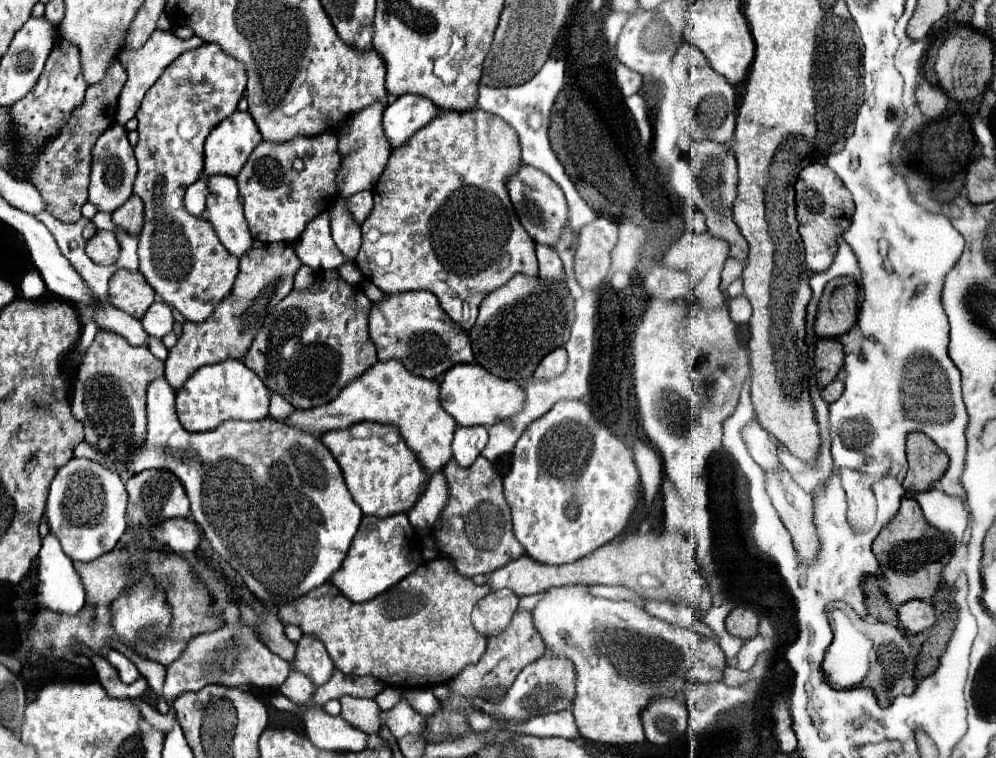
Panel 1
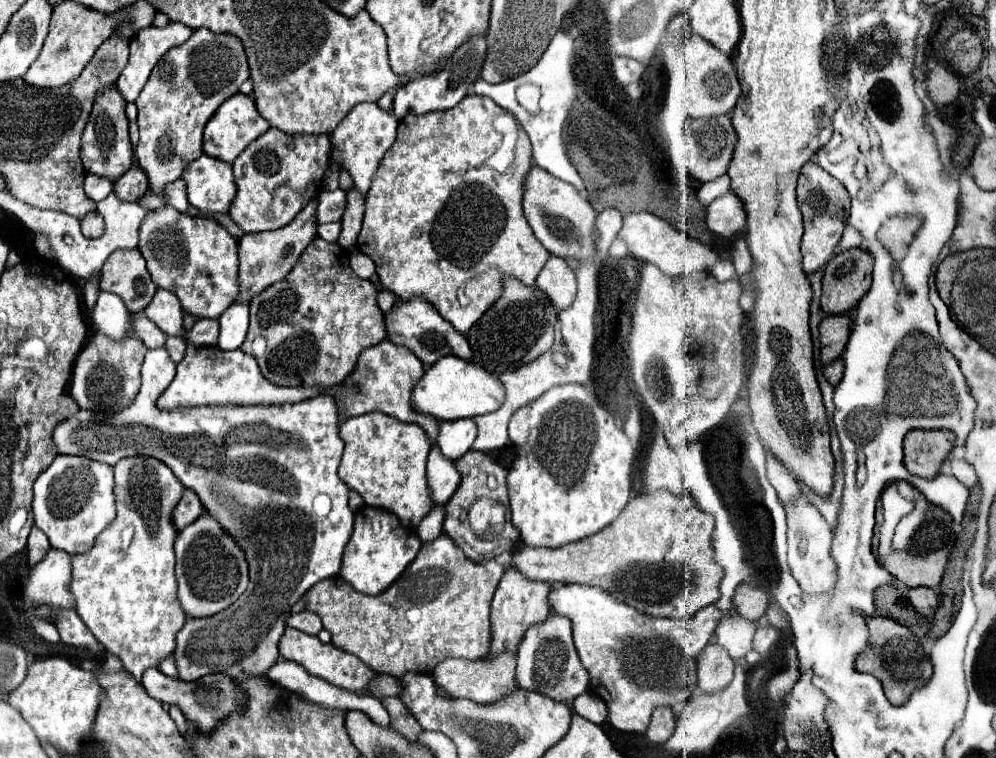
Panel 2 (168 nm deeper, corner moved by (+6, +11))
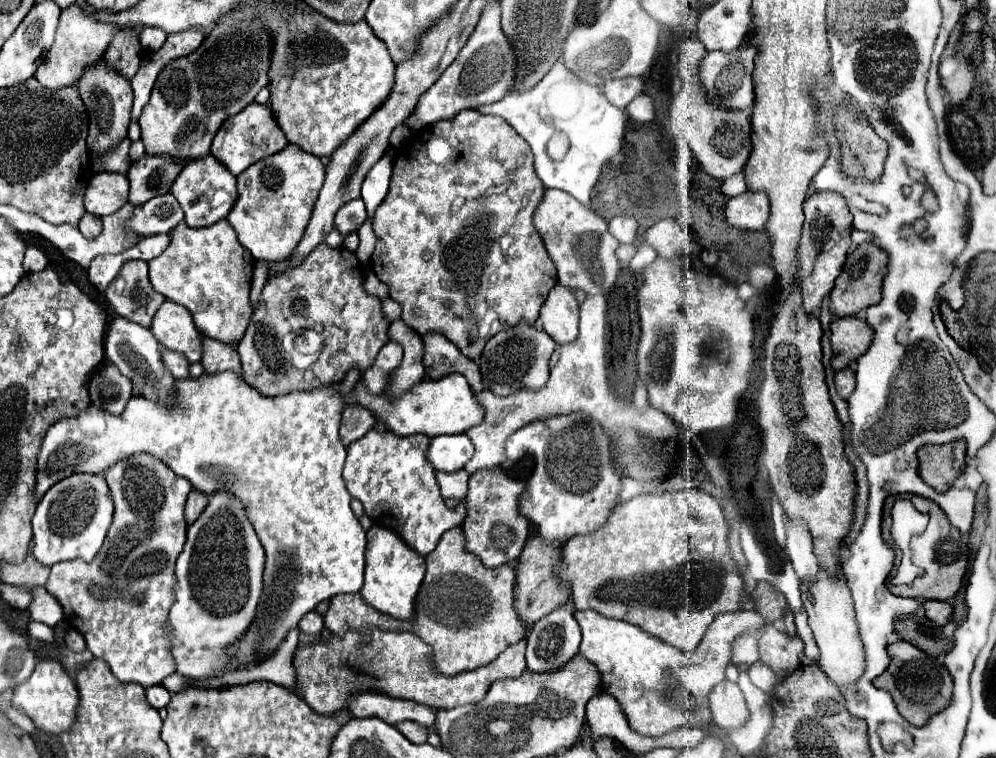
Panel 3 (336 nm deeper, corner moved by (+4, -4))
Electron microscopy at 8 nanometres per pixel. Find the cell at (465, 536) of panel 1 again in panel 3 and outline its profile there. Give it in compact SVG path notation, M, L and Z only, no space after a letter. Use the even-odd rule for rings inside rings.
M486 468L470 474L468 496L466 496L466 518L462 522L462 534L466 540L466 552L478 556L486 568L496 568L502 564L514 564L528 540L530 524L520 516L516 504L524 490L524 484L512 480L502 472L502 468Z

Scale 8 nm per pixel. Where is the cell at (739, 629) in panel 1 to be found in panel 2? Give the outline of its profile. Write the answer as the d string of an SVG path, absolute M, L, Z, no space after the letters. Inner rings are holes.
M740 583L734 595L734 605L740 615L748 619L760 619L770 605L770 597L768 591L764 591L762 587Z

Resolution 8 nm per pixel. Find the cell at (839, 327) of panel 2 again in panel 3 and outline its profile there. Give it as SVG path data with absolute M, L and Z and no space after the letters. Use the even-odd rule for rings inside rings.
M858 316L838 318L830 324L830 342L832 342L832 370L838 372L846 368L852 360L862 356L872 342L872 330Z

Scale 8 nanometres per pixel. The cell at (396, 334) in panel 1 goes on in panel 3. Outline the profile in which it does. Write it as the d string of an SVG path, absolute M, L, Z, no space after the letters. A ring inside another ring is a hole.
M424 334L422 344L424 344L422 364L430 378L438 380L446 374L458 372L466 376L474 392L482 390L482 378L478 366L470 358L462 356L462 352L458 352L458 348L450 344L450 340L446 340L442 334Z

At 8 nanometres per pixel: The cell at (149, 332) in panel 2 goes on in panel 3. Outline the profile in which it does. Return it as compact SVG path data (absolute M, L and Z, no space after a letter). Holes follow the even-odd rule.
M162 348L162 362L176 378L188 378L188 360L180 352L172 352L168 348Z

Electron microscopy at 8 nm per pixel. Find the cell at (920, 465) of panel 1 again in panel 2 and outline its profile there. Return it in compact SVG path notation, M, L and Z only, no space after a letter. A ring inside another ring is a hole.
M910 431L904 439L904 465L910 473L934 479L954 447L952 431Z

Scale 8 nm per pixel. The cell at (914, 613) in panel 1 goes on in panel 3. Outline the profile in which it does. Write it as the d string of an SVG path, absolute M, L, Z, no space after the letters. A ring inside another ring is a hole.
M932 600L932 602L924 602L922 608L924 608L928 620L936 622L938 626L946 626L948 624L950 612L952 612L952 606L948 602L936 602L936 600Z

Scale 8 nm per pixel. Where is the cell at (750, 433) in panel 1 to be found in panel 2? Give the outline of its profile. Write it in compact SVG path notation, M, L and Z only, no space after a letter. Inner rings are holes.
M768 453L768 463L766 463L766 469L768 469L768 481L772 483L772 487L776 489L780 501L784 507L788 507L796 497L800 497L800 485L794 481L794 477L784 469L784 465L772 457Z

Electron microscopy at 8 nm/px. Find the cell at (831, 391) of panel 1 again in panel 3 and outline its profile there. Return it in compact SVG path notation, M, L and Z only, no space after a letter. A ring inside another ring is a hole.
M844 368L844 370L836 372L834 384L836 384L836 390L838 390L840 398L846 400L850 396L850 392L854 390L854 372L852 372L852 368Z

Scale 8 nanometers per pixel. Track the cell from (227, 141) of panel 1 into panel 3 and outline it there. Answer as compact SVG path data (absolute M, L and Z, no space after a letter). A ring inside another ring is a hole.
M248 104L242 112L226 118L226 122L222 124L222 128L216 132L214 140L212 140L212 156L224 164L234 176L238 176L240 172L244 172L250 164L282 150L288 144L286 136L282 134L282 130L278 128L272 112L268 106L262 104Z

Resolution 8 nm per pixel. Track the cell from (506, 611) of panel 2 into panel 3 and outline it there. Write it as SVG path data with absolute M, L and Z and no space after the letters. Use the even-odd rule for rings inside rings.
M538 534L530 536L518 562L516 562L516 584L514 584L514 610L524 624L526 630L530 630L540 618L554 612L556 608L564 606L564 602L570 600L568 590L556 580L554 566L560 562L562 542L558 544L546 544Z

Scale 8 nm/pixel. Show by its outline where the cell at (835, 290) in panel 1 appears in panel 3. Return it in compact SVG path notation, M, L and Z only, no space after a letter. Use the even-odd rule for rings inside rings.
M872 242L858 246L854 252L848 254L842 274L838 276L836 286L830 292L830 312L836 314L838 318L848 318L848 316L856 316L860 310L868 306L874 306L882 298L880 286L884 274L886 274L886 254L882 254L880 248Z

